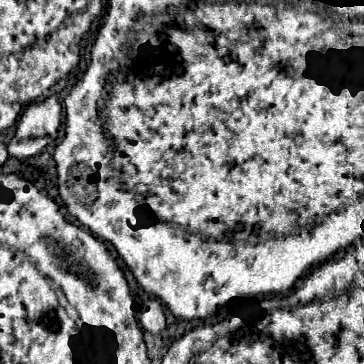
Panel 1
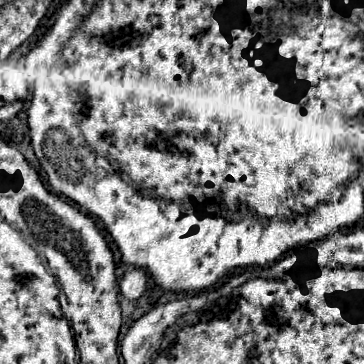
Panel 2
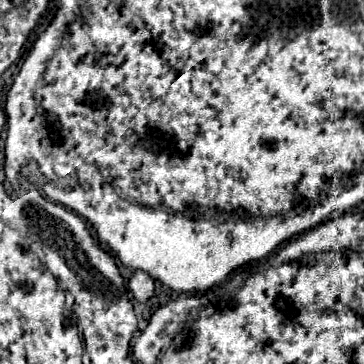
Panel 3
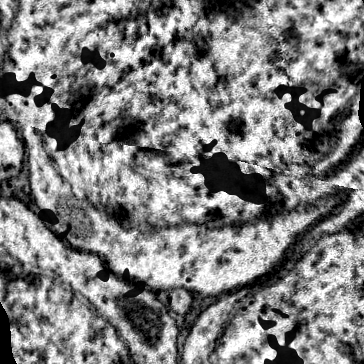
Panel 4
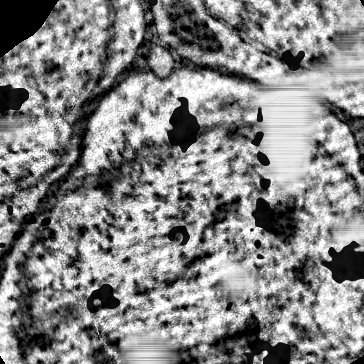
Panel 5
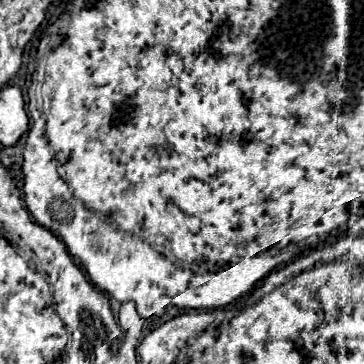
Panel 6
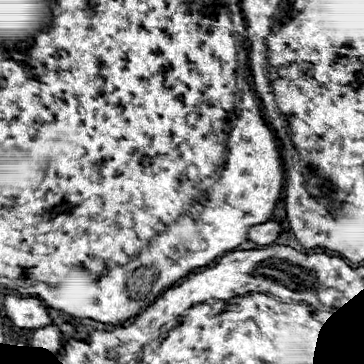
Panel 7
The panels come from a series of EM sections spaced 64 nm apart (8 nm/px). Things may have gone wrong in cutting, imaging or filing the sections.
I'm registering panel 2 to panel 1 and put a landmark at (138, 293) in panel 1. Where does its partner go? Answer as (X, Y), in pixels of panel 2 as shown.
(121, 259)

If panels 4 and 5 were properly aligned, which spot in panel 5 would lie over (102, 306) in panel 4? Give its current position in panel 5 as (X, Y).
(244, 44)

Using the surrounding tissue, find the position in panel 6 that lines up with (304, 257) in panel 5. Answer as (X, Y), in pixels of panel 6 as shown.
(127, 73)

